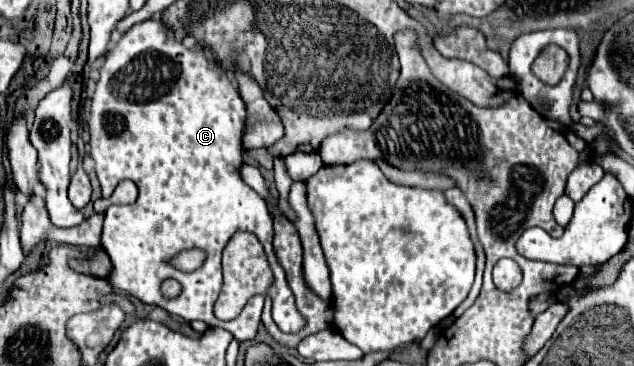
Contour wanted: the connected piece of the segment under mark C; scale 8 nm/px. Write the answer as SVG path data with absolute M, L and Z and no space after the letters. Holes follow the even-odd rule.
M147 19L143 23L133 25L125 37L117 43L115 49L107 53L105 65L99 69L99 81L95 95L91 99L91 117L89 117L89 131L91 131L91 157L95 161L95 171L103 189L103 197L109 197L119 181L131 179L137 189L139 197L133 205L113 205L105 211L105 225L101 245L111 257L111 273L109 281L117 289L137 297L143 303L159 305L169 313L175 313L187 321L203 321L209 327L223 327L237 341L249 341L257 337L261 311L263 311L263 295L255 295L247 301L239 317L233 321L219 321L213 315L213 305L217 295L223 287L221 275L221 251L237 231L251 231L259 237L265 247L267 261L273 269L277 293L269 293L273 299L275 319L283 331L295 333L303 327L303 317L299 315L295 301L291 297L291 289L285 281L285 271L279 265L275 251L273 251L273 217L267 213L265 201L241 179L239 169L243 165L243 129L247 119L247 107L239 95L239 89L233 81L213 69L205 47L195 45L195 49L187 49L175 37L169 37L169 27L159 19ZM187 249L201 249L205 251L203 267L183 273L171 265L171 259ZM163 279L177 279L183 285L183 293L175 299L165 299L159 291Z

